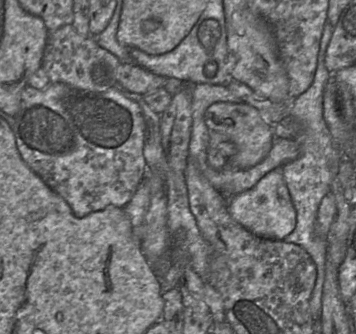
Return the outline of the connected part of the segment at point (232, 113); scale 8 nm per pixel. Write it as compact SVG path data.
M217 102L209 106L204 116L209 131L222 133L236 145L237 152L227 159L235 169L249 169L259 164L270 152L274 136L273 126L261 117L253 106L242 103Z

